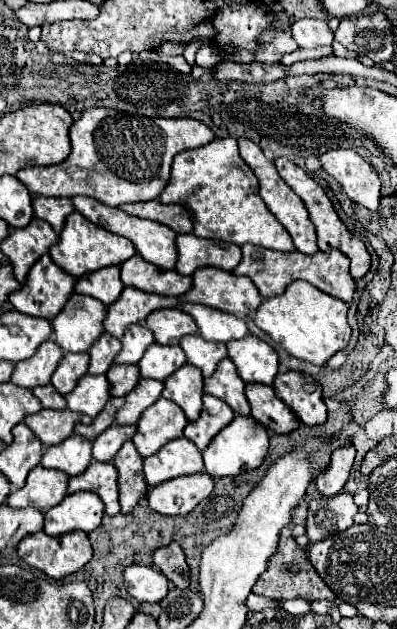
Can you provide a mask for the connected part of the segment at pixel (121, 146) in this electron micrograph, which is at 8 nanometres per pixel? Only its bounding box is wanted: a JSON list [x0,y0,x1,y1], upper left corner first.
[17,107,215,207]

